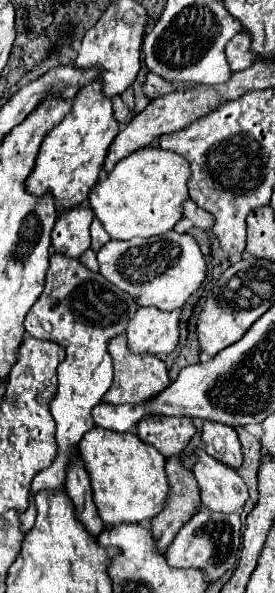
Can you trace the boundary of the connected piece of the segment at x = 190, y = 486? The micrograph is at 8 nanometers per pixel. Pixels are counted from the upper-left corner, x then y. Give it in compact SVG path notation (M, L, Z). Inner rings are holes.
M173 456L167 460L165 468L171 484L171 496L165 510L159 512L151 522L159 552L165 552L169 548L171 540L175 540L175 532L179 532L179 528L183 528L183 524L187 524L187 520L191 520L191 516L203 506L197 480L193 472L187 472L187 468L183 468L183 460L179 456Z

